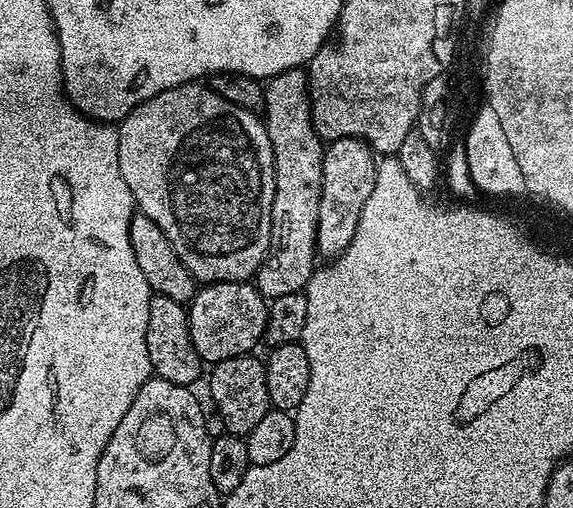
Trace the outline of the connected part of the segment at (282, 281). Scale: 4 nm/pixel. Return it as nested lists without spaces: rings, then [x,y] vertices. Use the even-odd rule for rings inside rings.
[[[293,68],[269,77],[265,85],[266,103],[264,123],[268,142],[272,146],[274,159],[274,197],[270,203],[270,245],[266,259],[256,273],[256,287],[267,301],[284,298],[284,294],[303,291],[314,278],[318,256],[318,219],[320,218],[320,194],[324,182],[324,141],[316,134],[310,113],[310,89],[308,76],[302,68]]]

